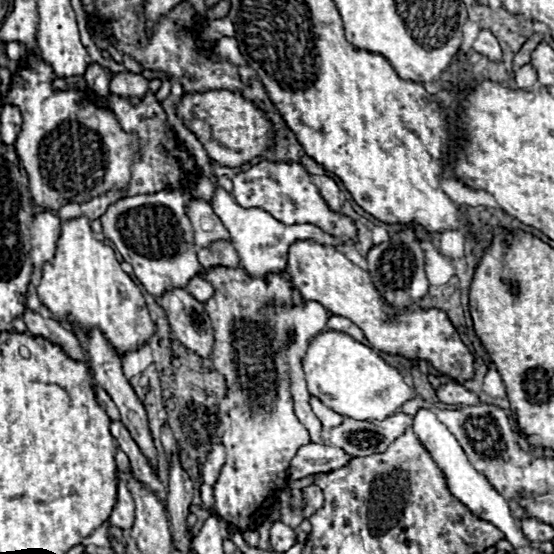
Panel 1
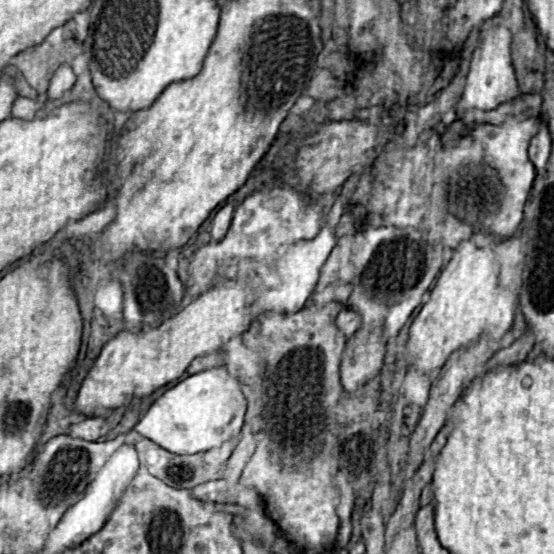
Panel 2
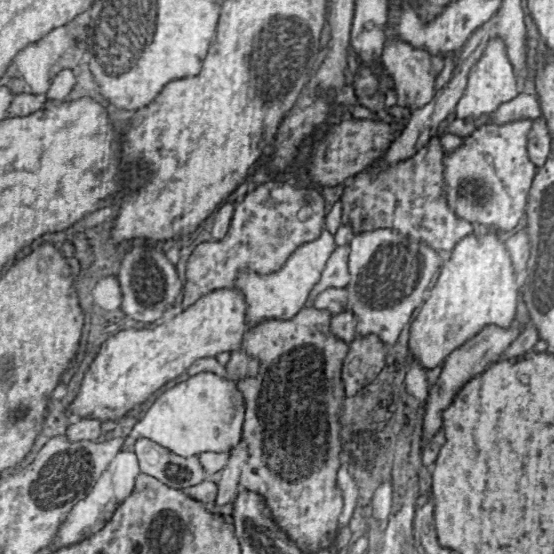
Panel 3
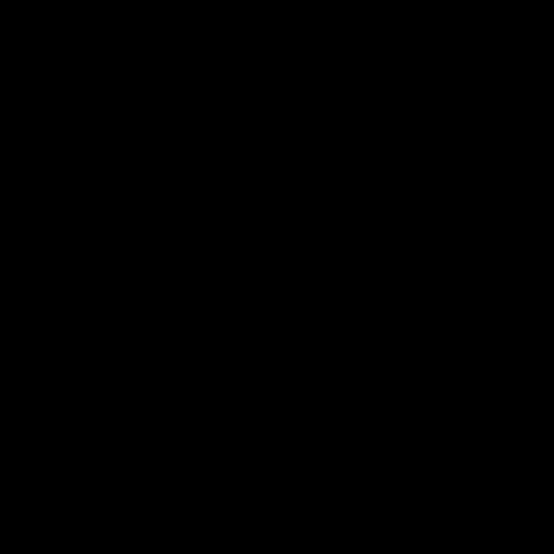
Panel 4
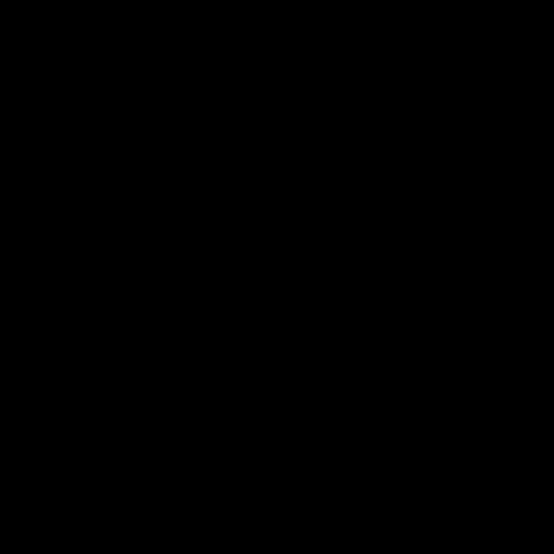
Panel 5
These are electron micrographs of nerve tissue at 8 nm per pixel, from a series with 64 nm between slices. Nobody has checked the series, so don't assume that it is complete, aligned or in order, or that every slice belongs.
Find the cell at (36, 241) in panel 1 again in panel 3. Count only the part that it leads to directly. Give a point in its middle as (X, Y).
(519, 246)

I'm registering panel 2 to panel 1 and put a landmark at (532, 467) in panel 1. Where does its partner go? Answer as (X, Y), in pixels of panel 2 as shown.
(20, 500)

